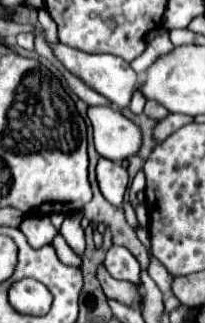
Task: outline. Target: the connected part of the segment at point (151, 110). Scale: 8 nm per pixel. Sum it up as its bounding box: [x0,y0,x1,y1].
[145,101,169,119]

